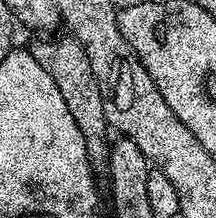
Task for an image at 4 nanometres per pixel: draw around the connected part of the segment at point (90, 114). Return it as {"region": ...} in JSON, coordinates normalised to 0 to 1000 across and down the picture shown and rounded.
{"region":[[[292,165],[167,179],[185,188],[139,206],[139,239],[171,289],[194,303],[194,326],[213,326],[231,362],[250,362],[269,417],[287,417],[287,454],[306,472],[306,495],[324,509],[324,528],[343,528],[343,564],[361,564],[361,592],[380,601],[380,628],[398,638],[398,711],[417,729],[431,780],[463,784],[495,761],[509,697],[509,624],[500,628],[509,578],[472,472],[472,417],[454,399],[454,362],[435,362],[417,271],[398,271],[398,234],[352,193],[347,170]]]}

